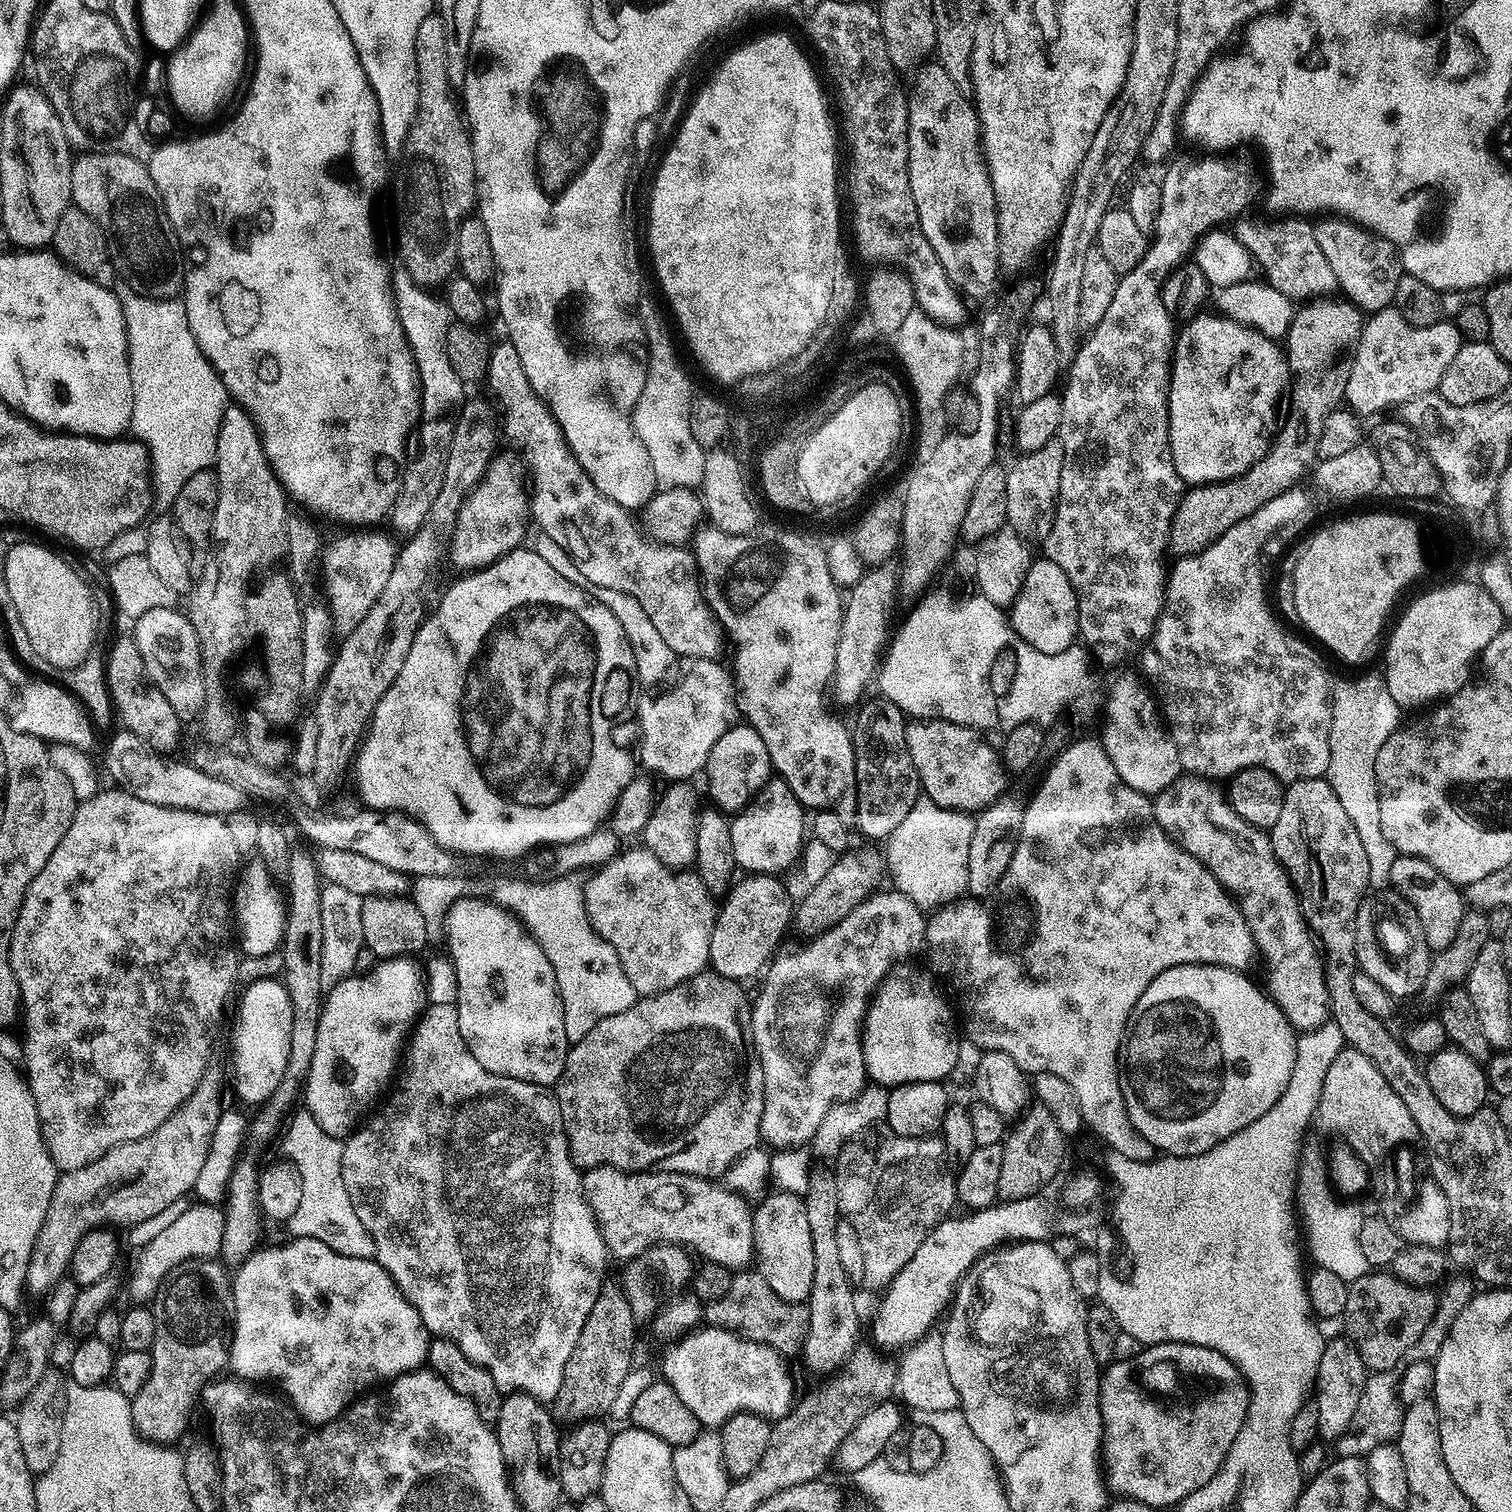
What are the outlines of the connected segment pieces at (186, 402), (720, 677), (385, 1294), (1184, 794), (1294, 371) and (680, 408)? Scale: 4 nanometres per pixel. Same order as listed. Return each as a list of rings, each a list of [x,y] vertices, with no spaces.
[[[123,282],[117,283],[114,291],[122,306],[122,314],[126,322],[126,334],[128,335],[128,361],[130,362],[130,382],[134,386],[134,410],[132,411],[132,422],[130,432],[135,439],[141,440],[143,444],[148,445],[148,452],[152,458],[152,483],[154,485],[154,496],[157,501],[160,500],[164,506],[171,506],[178,498],[178,490],[182,490],[182,486],[186,486],[186,482],[190,482],[190,478],[194,478],[199,472],[209,471],[216,463],[216,443],[218,442],[218,430],[222,422],[222,414],[224,409],[229,407],[230,397],[226,386],[222,382],[222,378],[214,370],[212,363],[206,358],[206,354],[202,354],[202,350],[198,346],[198,342],[194,338],[194,334],[190,330],[190,322],[186,318],[186,306],[183,299],[173,298],[170,300],[155,300],[154,298],[146,298],[142,294],[135,292],[129,284]]]
[[[681,656],[675,661],[674,671],[671,673],[670,679],[667,681],[668,689],[661,696],[656,696],[653,700],[644,700],[640,704],[640,760],[638,756],[638,764],[645,768],[648,772],[653,772],[656,776],[661,776],[664,782],[688,782],[693,779],[692,775],[696,771],[703,769],[707,765],[710,758],[710,750],[714,750],[714,742],[718,742],[718,738],[722,738],[722,734],[726,734],[726,730],[732,727],[738,716],[736,707],[736,697],[734,695],[734,681],[729,671],[715,664],[717,661],[712,658],[694,658],[693,656]]]
[[[298,1236],[289,1241],[277,1248],[261,1247],[235,1269],[230,1368],[250,1382],[280,1380],[279,1391],[310,1423],[319,1426],[338,1419],[365,1390],[421,1367],[428,1359],[430,1333],[418,1310],[375,1259],[343,1256],[318,1238]]]
[[[1191,774],[1181,775],[1166,790],[1162,790],[1154,797],[1152,809],[1158,818],[1162,830],[1182,850],[1186,850],[1198,862],[1202,862],[1218,878],[1218,882],[1227,892],[1231,892],[1240,909],[1244,911],[1248,925],[1252,930],[1252,937],[1256,942],[1259,955],[1268,962],[1267,991],[1272,1000],[1286,1014],[1292,1027],[1300,1032],[1309,1032],[1329,1023],[1328,991],[1324,978],[1324,963],[1318,953],[1317,943],[1307,929],[1304,917],[1300,915],[1300,901],[1292,881],[1284,873],[1284,868],[1278,863],[1272,841],[1267,831],[1250,826],[1229,807],[1223,791],[1215,788],[1213,781]]]
[[[1315,298],[1307,301],[1303,306],[1295,309],[1292,317],[1292,325],[1288,328],[1286,337],[1286,355],[1288,357],[1288,370],[1290,373],[1290,395],[1286,400],[1288,413],[1283,413],[1282,427],[1277,431],[1273,441],[1268,446],[1267,452],[1263,453],[1251,465],[1245,467],[1244,473],[1229,480],[1219,480],[1213,484],[1201,484],[1192,486],[1185,491],[1184,499],[1181,500],[1174,516],[1172,530],[1168,535],[1171,551],[1177,557],[1194,556],[1197,552],[1206,550],[1230,526],[1242,522],[1242,518],[1250,518],[1254,510],[1266,506],[1270,498],[1278,498],[1278,494],[1286,494],[1286,490],[1297,487],[1304,475],[1313,471],[1317,463],[1318,438],[1322,434],[1322,426],[1330,413],[1345,403],[1346,382],[1350,382],[1350,370],[1352,359],[1356,353],[1356,347],[1360,341],[1360,335],[1364,329],[1366,319],[1362,312],[1351,300],[1339,298]]]
[[[647,302],[639,305],[638,315],[644,326],[648,377],[632,412],[636,437],[640,439],[642,446],[646,446],[646,454],[650,454],[650,466],[654,466],[656,482],[661,489],[699,489],[703,460],[702,446],[698,446],[698,442],[694,442],[693,436],[690,435],[690,413],[694,399],[692,384],[676,357],[677,345],[666,320],[656,313],[654,305]]]

